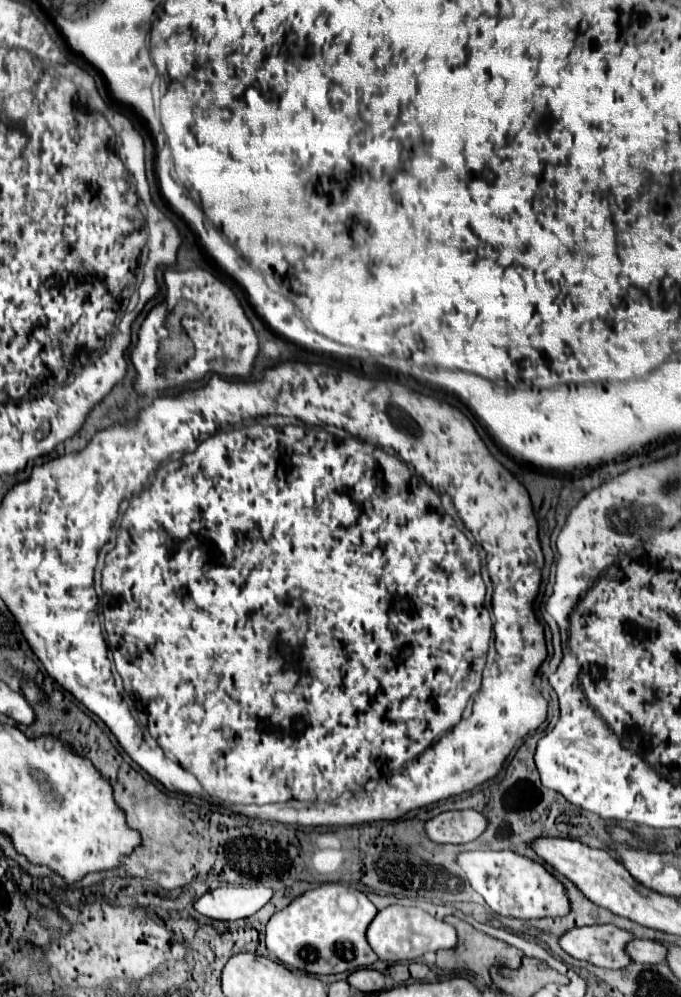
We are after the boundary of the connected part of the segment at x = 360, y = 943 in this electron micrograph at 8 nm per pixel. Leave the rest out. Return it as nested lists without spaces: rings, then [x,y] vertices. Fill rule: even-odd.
[[[324,883],[296,897],[288,907],[270,917],[266,925],[266,947],[280,963],[310,975],[332,975],[370,967],[378,957],[366,941],[366,929],[376,913],[378,909],[362,891],[342,883]]]

